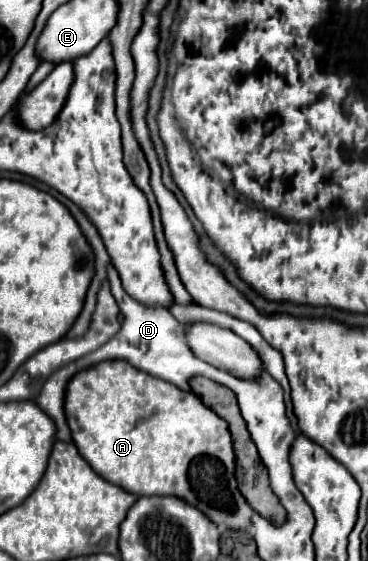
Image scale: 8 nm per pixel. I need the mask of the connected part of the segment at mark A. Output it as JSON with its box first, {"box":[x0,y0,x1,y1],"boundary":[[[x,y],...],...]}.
{"box":[64,361,254,531],"boundary":[[[104,361],[102,365],[96,365],[96,367],[90,367],[78,375],[72,377],[72,381],[68,383],[68,389],[66,389],[66,403],[64,403],[64,409],[66,409],[66,419],[68,419],[68,425],[72,429],[72,439],[78,447],[78,451],[82,453],[82,457],[86,457],[86,461],[90,463],[90,467],[106,481],[110,481],[112,485],[118,485],[122,489],[126,489],[128,493],[134,493],[136,497],[152,497],[152,495],[158,495],[158,497],[164,497],[164,495],[170,495],[170,497],[178,497],[178,499],[184,499],[188,505],[194,505],[196,509],[200,509],[212,523],[216,523],[218,527],[224,527],[224,529],[236,529],[236,531],[242,531],[242,529],[248,529],[252,525],[252,515],[254,515],[254,509],[250,509],[250,505],[246,503],[246,499],[242,499],[242,493],[238,489],[238,479],[236,479],[236,455],[234,455],[234,447],[232,447],[232,437],[230,437],[230,431],[228,431],[228,425],[226,421],[222,421],[214,411],[210,411],[206,405],[202,405],[200,397],[194,395],[194,393],[188,393],[188,391],[182,391],[178,387],[174,387],[172,383],[168,381],[160,381],[156,377],[150,377],[148,373],[144,371],[138,371],[134,369],[132,365],[128,365],[126,361]]]}

